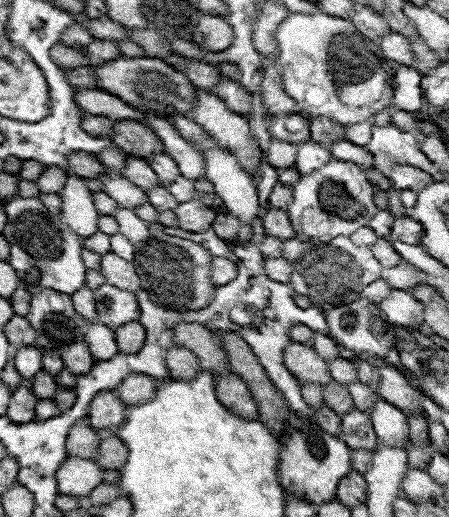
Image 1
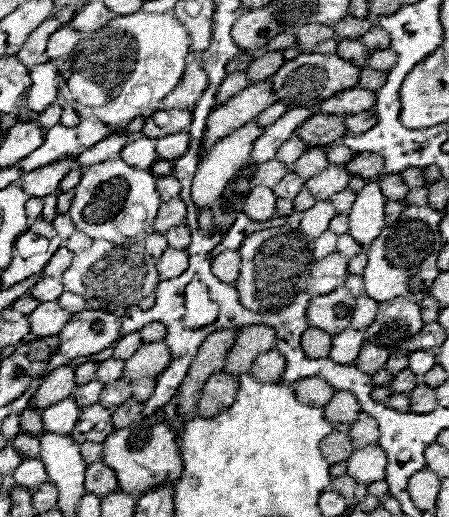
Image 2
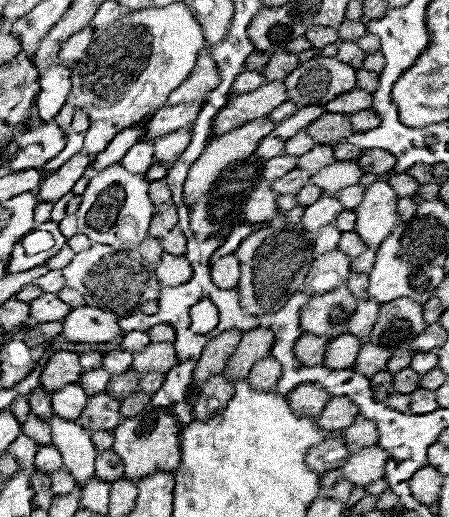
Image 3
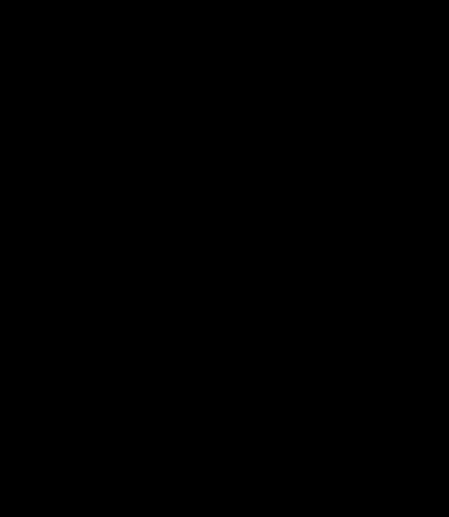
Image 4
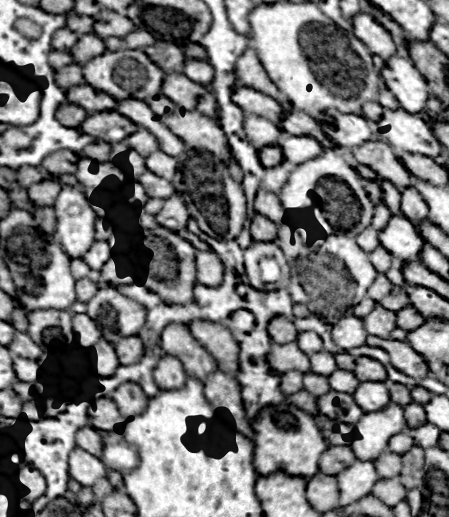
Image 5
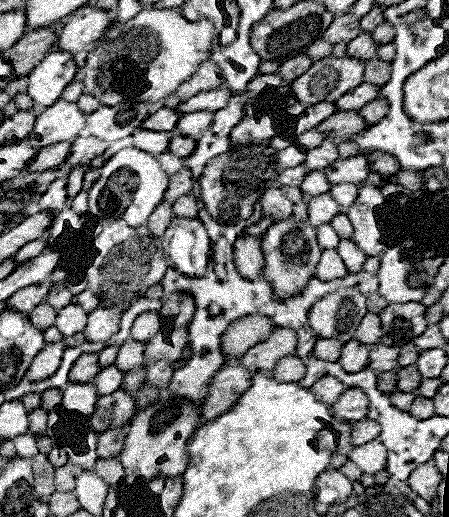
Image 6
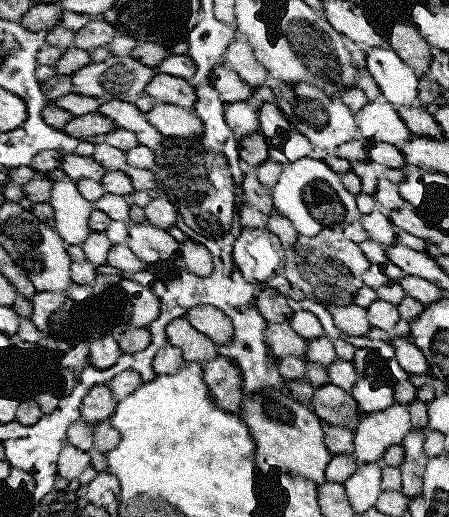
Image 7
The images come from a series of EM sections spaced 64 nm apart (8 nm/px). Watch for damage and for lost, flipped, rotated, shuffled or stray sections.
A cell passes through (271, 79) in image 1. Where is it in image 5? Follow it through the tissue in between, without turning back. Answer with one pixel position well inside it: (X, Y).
(248, 69)

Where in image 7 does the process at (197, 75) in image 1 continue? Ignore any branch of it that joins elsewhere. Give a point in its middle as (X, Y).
(152, 55)

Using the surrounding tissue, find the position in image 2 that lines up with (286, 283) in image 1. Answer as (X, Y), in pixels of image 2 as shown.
(160, 281)

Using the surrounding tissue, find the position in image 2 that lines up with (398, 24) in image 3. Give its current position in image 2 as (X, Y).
(416, 21)

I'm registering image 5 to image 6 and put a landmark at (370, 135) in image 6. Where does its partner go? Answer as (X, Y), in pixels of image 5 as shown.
(69, 136)

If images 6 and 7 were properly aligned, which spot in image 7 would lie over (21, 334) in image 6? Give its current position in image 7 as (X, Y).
(438, 328)

